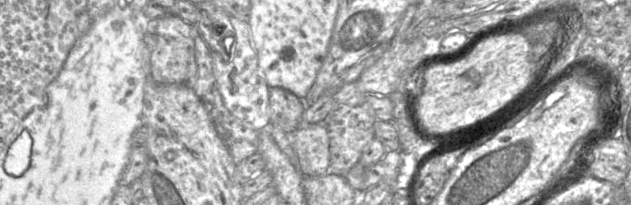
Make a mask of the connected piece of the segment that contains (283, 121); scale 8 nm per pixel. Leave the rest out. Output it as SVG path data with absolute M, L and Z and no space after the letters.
M280 87L270 88L269 91L271 124L287 134L293 134L302 126L306 102Z

